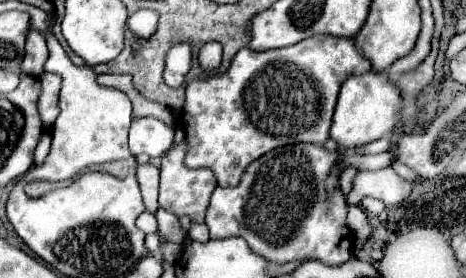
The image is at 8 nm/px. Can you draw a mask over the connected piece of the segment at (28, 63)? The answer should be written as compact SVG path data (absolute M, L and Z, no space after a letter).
M29 28L27 32L27 42L25 42L25 60L23 60L23 70L31 76L41 76L43 64L47 60L47 44L45 44L45 36L41 32L37 32L35 28Z

